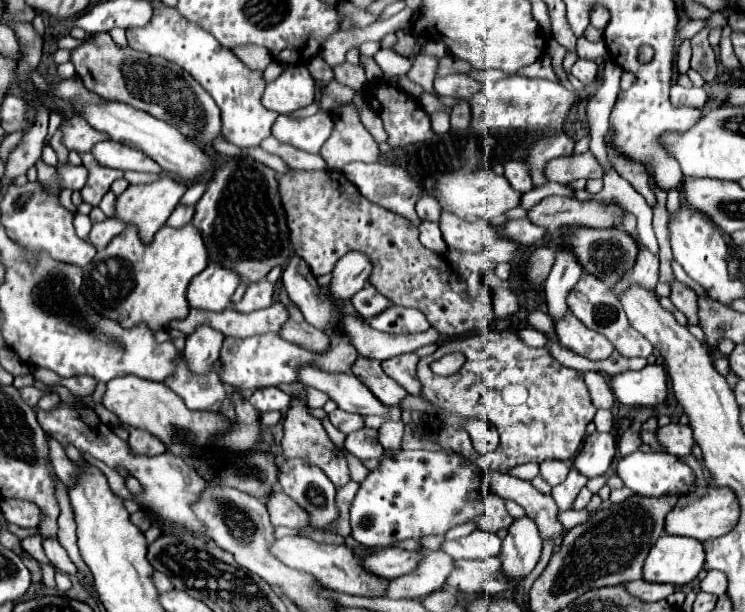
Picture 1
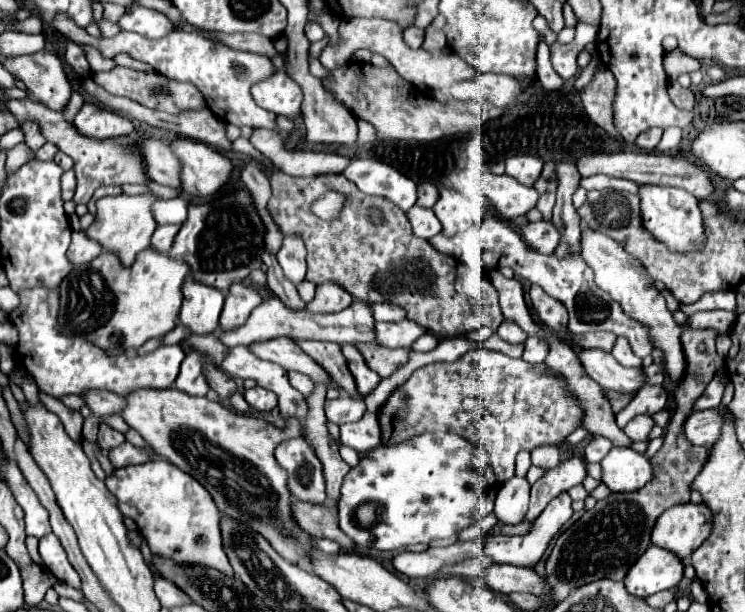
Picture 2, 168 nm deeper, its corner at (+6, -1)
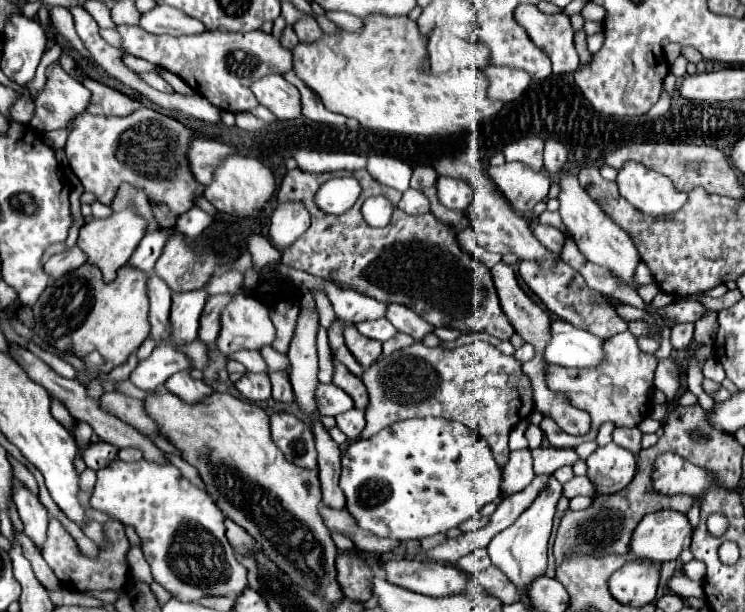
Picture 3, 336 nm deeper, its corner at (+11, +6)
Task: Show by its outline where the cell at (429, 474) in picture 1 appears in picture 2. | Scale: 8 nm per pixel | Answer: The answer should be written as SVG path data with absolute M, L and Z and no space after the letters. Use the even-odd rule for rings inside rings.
M432 431L414 435L414 439L396 445L380 445L374 451L368 451L360 463L346 473L346 479L342 481L342 497L338 501L340 529L360 547L382 551L446 539L492 513L498 487L500 483L494 479L494 469L482 447L450 433Z

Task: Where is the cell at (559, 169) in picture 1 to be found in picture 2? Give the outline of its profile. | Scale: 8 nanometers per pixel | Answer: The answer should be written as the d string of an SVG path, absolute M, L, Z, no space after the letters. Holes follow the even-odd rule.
M620 151L620 153L598 153L598 155L586 155L576 163L578 171L582 177L590 175L610 175L610 177L620 177L620 179L630 179L638 185L642 183L656 183L656 185L672 185L672 187L682 187L690 191L696 199L706 199L716 191L714 179L704 167L690 163L680 157L670 157L670 155L658 155L658 153L638 153L638 151Z

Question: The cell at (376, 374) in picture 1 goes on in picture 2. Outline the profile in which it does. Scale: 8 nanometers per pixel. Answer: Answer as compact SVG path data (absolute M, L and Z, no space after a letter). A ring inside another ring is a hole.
M342 345L342 353L344 353L346 361L348 361L348 367L350 367L350 371L352 371L354 379L356 379L356 385L358 385L360 393L368 395L380 381L378 373L374 373L366 365L366 361L362 359L362 355L358 353L358 349L354 345Z

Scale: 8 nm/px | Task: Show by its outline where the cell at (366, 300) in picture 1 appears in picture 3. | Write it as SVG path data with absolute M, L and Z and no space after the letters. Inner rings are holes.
M387 304L385 316L389 318L389 322L395 324L395 328L397 328L399 332L409 334L409 336L413 336L415 340L423 340L423 336L433 330L421 316L417 316L415 312L411 312L411 310L409 310L407 306L403 306L403 304Z

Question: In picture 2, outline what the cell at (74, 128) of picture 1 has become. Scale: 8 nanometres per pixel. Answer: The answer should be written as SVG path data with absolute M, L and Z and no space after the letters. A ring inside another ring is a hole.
M84 103L78 115L74 117L74 125L78 131L86 137L94 139L108 139L108 137L120 137L132 133L136 127L130 119L120 117L114 111L102 109L92 103Z

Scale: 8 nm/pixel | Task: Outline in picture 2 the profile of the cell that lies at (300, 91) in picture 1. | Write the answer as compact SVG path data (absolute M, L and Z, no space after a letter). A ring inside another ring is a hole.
M276 71L272 77L256 83L252 87L252 97L260 107L276 115L284 115L288 119L300 117L302 89L288 79L284 71Z

